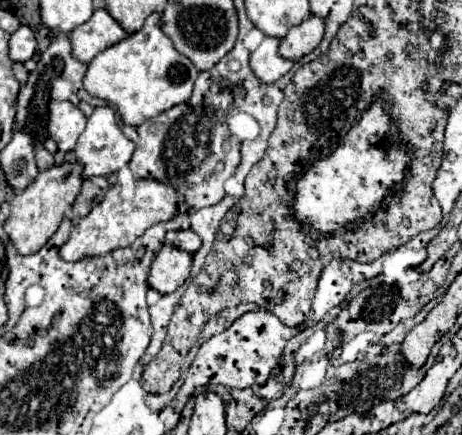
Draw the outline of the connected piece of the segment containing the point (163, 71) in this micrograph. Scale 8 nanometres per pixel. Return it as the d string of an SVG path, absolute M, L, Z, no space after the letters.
M150 17L140 31L100 51L88 63L84 89L92 97L112 103L126 125L140 125L162 111L188 101L196 77L198 69L192 65L192 61L174 49L172 39L162 33L158 17Z

